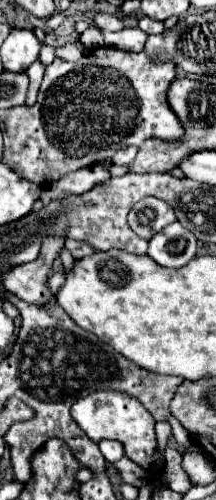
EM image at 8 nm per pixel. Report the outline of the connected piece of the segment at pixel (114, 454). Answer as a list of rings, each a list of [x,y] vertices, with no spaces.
[[[101,440],[101,442],[99,442],[99,448],[101,448],[103,456],[105,456],[109,462],[117,462],[119,458],[125,456],[123,444],[117,442],[117,440]]]

